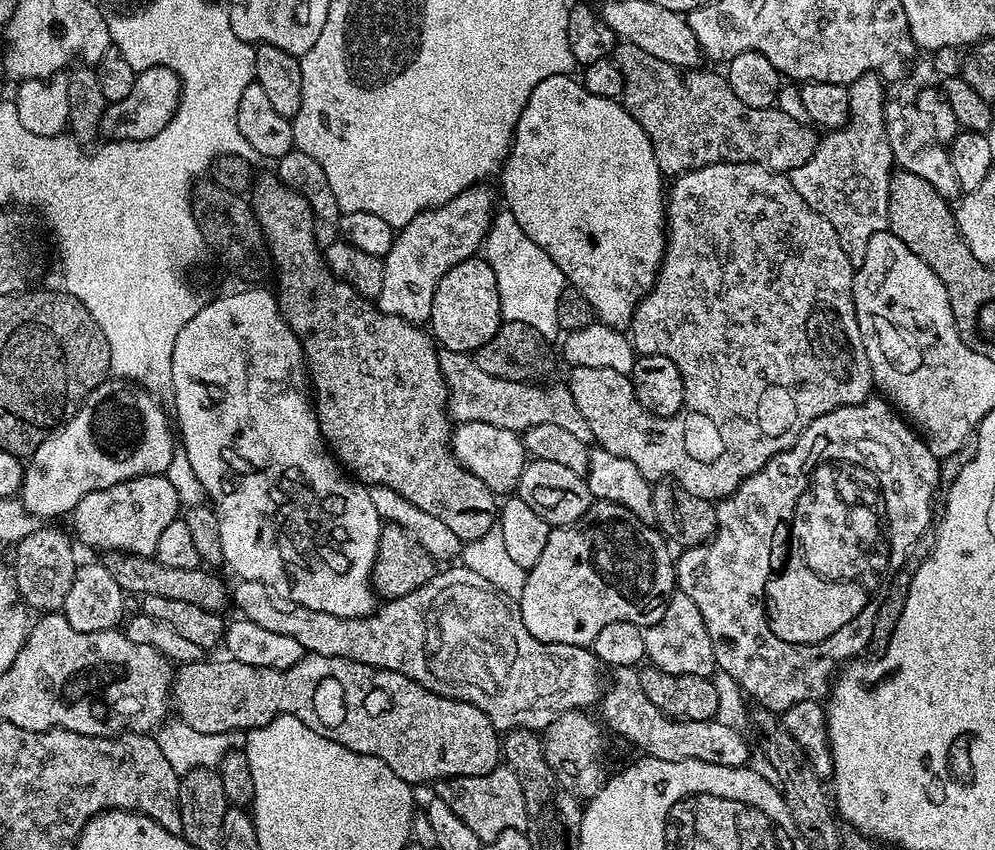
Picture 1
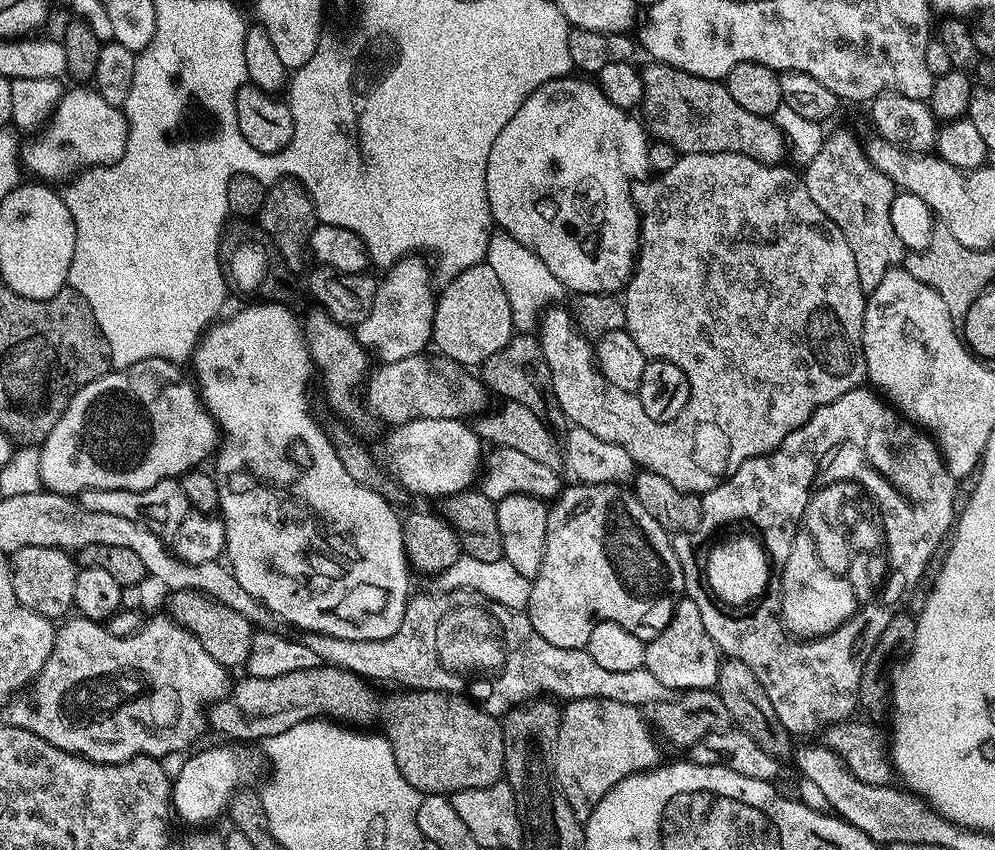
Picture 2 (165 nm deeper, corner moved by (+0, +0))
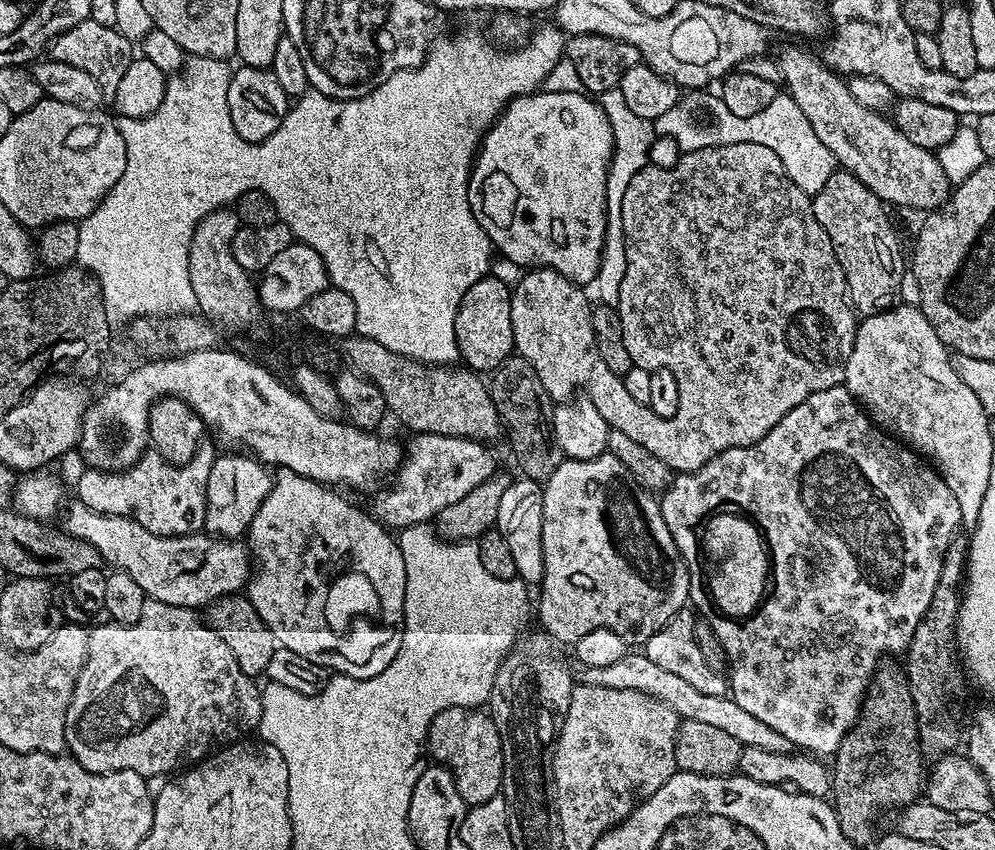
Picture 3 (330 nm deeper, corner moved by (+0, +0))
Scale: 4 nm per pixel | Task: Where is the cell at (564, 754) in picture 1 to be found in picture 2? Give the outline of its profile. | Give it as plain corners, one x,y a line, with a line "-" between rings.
582,698
563,705
556,751
552,753
552,770
557,788
572,807
577,820
587,821
592,808
628,776
649,771
661,763
660,748
655,739
645,713
626,702

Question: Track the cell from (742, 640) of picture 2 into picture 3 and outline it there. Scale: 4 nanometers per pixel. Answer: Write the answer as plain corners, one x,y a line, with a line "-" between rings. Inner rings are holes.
841,386
810,394
810,398
806,398
806,402
794,406
794,410
790,410
790,414
786,414
786,418
782,418
782,422
778,422
778,426
774,426
774,430
770,430
770,434
766,434
766,438
762,438
756,444
751,444
745,448
726,450
722,454
718,454
706,466
698,469
697,472
682,472
673,475
671,484
664,489
659,497
659,502
662,518
666,518
666,530
670,530
670,534
688,567
691,607
712,627
718,642
722,642
724,652
728,656
728,664
731,665
731,668
733,667
732,676
730,675
732,700
738,702
738,706
742,706
742,710
748,711
754,718
766,722
766,726
770,726
770,730
778,730
778,734
782,734
791,745
796,746
798,744
802,747
799,749
810,754
824,754
820,752
834,754
838,750
842,738
846,738
846,734
854,726
854,722
860,713
860,704
864,701
864,694
868,690
868,681
871,680
872,673
876,671
882,658
889,654
904,654
908,647
904,644
878,644
876,642
876,644
854,644
856,654
842,654
842,652
830,654
830,642
832,642
832,638
844,638
844,622
856,622
856,632
858,632
858,622
860,622
866,630
870,628
876,634
886,632
886,630
892,632
892,628
896,628
896,624
906,624
908,620
910,620
910,632
917,629
919,622
927,612
927,607
930,606
934,588
938,584
938,576
942,571
943,556
946,554
947,546
962,528
958,498
954,498
954,494
950,494
950,486
946,486
943,475
937,472
929,461
913,452
907,444
881,428
864,411
860,401
855,400
848,393
848,389
-
824,458
828,458
828,504
824,502
824,492
810,492
814,488
814,484
818,484
818,482
814,482
810,478
812,476
810,472
804,472
808,468
808,462
810,462
810,470
812,470
814,464
818,464
-
722,516
730,516
730,518
746,522
758,534
758,538
764,546
764,550
762,550
762,554
764,554
764,580
762,580
760,594
758,594
756,602
752,604
752,608
746,610
746,612
740,612
740,614
726,612
718,604
716,594
714,594
716,560
708,550
706,536
708,536
710,524
716,518
722,518
-
876,584
900,584
900,586
894,592
886,594
888,596
886,602
876,602
876,600
872,602
872,600
866,598
866,594
868,594
868,590
870,592
874,592
874,590
866,588
866,586
876,586

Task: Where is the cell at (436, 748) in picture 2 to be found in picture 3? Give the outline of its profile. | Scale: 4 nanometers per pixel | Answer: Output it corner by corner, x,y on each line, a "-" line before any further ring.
447,708
434,718
428,728
427,751
437,765
452,771
454,782
458,786
458,794
462,794
465,805
481,804
490,798
501,795
504,786
504,751
502,738
498,737
493,728
493,723
487,711
480,708

